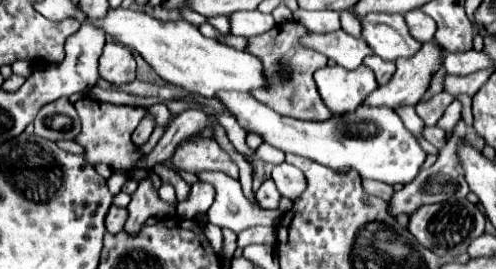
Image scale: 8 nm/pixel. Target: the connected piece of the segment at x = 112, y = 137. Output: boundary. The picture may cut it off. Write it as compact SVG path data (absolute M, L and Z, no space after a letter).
M79 99L75 105L81 105L81 133L77 143L85 147L85 157L93 163L109 163L115 169L131 171L141 155L137 153L137 147L131 143L131 135L139 121L143 119L143 111L127 107L127 105L111 105L111 103L95 103L91 99Z

